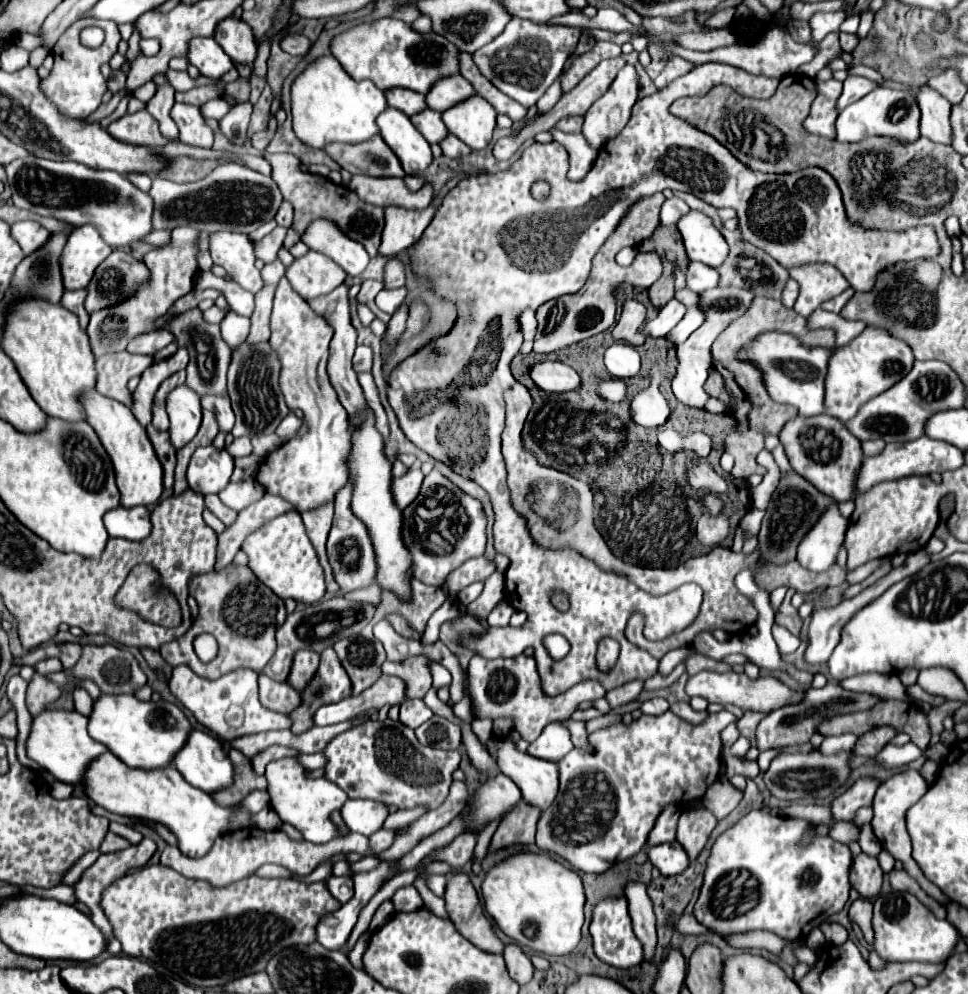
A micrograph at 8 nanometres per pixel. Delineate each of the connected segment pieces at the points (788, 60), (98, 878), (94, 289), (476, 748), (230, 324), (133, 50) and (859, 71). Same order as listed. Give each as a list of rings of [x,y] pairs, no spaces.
[[[773,26],[769,28],[759,44],[747,46],[747,44],[733,44],[727,48],[717,48],[711,52],[693,52],[693,50],[685,50],[685,48],[671,48],[675,56],[681,56],[693,64],[701,64],[701,62],[723,62],[741,70],[747,70],[749,74],[757,74],[757,76],[771,76],[771,78],[783,78],[787,74],[793,74],[801,64],[809,62],[815,54],[817,48],[815,46],[805,46],[805,44],[797,44],[795,40],[791,40],[790,33],[787,32],[785,26]]]
[[[143,838],[139,844],[129,846],[127,850],[121,850],[121,852],[115,852],[115,854],[101,854],[101,856],[97,858],[97,862],[95,862],[91,868],[87,868],[87,870],[83,872],[83,876],[81,876],[81,880],[75,884],[75,894],[77,894],[79,902],[83,902],[83,904],[89,906],[89,910],[91,910],[91,914],[93,914],[93,924],[97,924],[97,928],[99,928],[105,936],[111,936],[113,928],[111,928],[111,924],[109,924],[109,920],[107,920],[107,916],[105,916],[105,912],[103,912],[103,908],[101,908],[101,894],[105,892],[105,888],[109,888],[109,884],[113,884],[117,878],[121,878],[121,876],[127,874],[129,870],[143,868],[143,866],[149,862],[149,858],[155,854],[155,850],[157,850],[157,844],[155,844],[151,838]]]
[[[121,250],[111,252],[99,264],[91,280],[91,288],[87,288],[89,294],[85,300],[85,310],[95,312],[97,308],[113,306],[119,300],[125,300],[129,294],[133,294],[135,284],[145,282],[147,276],[149,270],[143,262]]]
[[[453,714],[453,718],[451,718],[451,722],[455,722],[457,726],[461,726],[463,746],[465,746],[465,750],[467,750],[471,762],[473,762],[479,770],[483,770],[483,772],[493,772],[493,770],[495,770],[493,758],[491,758],[491,754],[489,754],[487,750],[483,750],[483,746],[479,744],[477,736],[475,736],[473,730],[471,730],[471,722],[465,722],[465,720],[457,718],[455,714]]]
[[[225,316],[223,318],[221,336],[229,344],[231,350],[235,350],[249,336],[249,330],[245,330],[245,328],[247,328],[247,320],[243,316]]]
[[[133,22],[134,32],[128,41],[128,51],[126,53],[126,57],[129,60],[134,60],[134,59],[138,58],[138,56],[140,54],[141,37],[139,35],[139,32],[138,32],[135,24],[136,23]]]
[[[864,65],[851,67],[847,70],[847,73],[849,76],[855,75],[866,77],[872,81],[875,81],[878,84],[884,81],[883,77],[875,69]]]

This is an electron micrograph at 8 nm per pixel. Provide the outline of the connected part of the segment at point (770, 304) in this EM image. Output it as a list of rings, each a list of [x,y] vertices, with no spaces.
[[[755,298],[749,312],[745,312],[745,316],[737,318],[713,344],[713,366],[723,374],[725,378],[725,386],[727,392],[731,396],[731,400],[725,404],[717,398],[709,398],[705,404],[705,410],[711,414],[727,414],[731,418],[735,418],[737,422],[737,430],[733,434],[729,434],[729,438],[725,440],[725,452],[735,456],[735,464],[733,467],[733,476],[735,478],[749,478],[751,474],[759,474],[764,476],[765,468],[757,464],[757,454],[765,448],[765,434],[779,434],[779,430],[783,428],[783,424],[787,420],[791,420],[797,410],[793,406],[787,404],[779,404],[775,400],[769,398],[769,394],[765,392],[761,374],[757,372],[757,368],[751,368],[751,364],[745,364],[741,360],[735,358],[735,352],[749,344],[757,334],[765,332],[765,330],[781,330],[781,332],[789,332],[795,334],[799,340],[805,340],[807,344],[821,344],[821,346],[835,346],[835,332],[833,330],[815,330],[809,332],[807,330],[807,320],[803,316],[799,316],[795,310],[787,310],[779,300],[773,298]]]

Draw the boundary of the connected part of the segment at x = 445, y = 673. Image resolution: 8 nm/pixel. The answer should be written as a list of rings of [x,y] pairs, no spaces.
[[[431,662],[429,672],[431,672],[431,678],[433,678],[433,688],[441,688],[445,684],[451,684],[451,674],[445,666],[441,666],[437,662]]]

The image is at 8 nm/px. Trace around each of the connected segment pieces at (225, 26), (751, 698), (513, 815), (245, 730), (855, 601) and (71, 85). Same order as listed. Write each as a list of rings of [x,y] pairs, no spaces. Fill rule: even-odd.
[[[227,16],[225,20],[221,20],[215,28],[213,38],[231,56],[233,62],[251,64],[257,56],[257,44],[251,26],[239,16]]]
[[[707,670],[691,676],[685,690],[689,696],[701,696],[717,704],[733,704],[733,706],[739,706],[741,710],[751,710],[751,712],[761,712],[761,714],[769,714],[789,704],[797,704],[805,696],[805,692],[795,692],[773,676],[759,676],[751,680],[745,674],[737,674],[737,672],[719,674],[719,672],[707,672]]]
[[[521,800],[497,826],[491,848],[499,850],[501,846],[511,844],[533,844],[535,842],[535,826],[539,820],[541,810],[537,806],[527,804]]]
[[[175,666],[171,678],[171,692],[187,710],[193,712],[199,724],[203,724],[207,730],[213,730],[219,738],[227,742],[239,736],[265,730],[289,730],[291,728],[289,716],[271,712],[261,706],[257,696],[257,676],[259,674],[253,670],[239,668],[217,680],[205,680],[197,676],[189,666]]]
[[[917,550],[917,552],[909,554],[909,558],[905,560],[903,566],[893,568],[887,576],[883,576],[881,580],[877,580],[873,586],[869,586],[867,590],[863,590],[863,592],[857,594],[855,598],[851,598],[851,600],[843,600],[843,602],[837,604],[835,608],[817,610],[817,612],[813,614],[813,618],[811,618],[811,624],[809,624],[809,646],[807,646],[807,652],[805,652],[805,660],[807,660],[809,664],[823,664],[823,662],[827,662],[829,656],[831,656],[831,652],[833,652],[833,648],[839,644],[839,634],[841,634],[841,628],[845,626],[845,622],[849,622],[849,618],[851,618],[857,610],[861,610],[863,606],[867,606],[873,598],[881,596],[889,586],[893,586],[895,582],[901,582],[903,578],[913,576],[915,572],[919,572],[929,560],[931,560],[931,558],[929,558],[929,554],[927,554],[925,550]]]
[[[81,18],[77,22],[73,22],[63,36],[57,40],[57,44],[53,46],[53,58],[55,58],[55,66],[51,70],[51,76],[45,78],[41,82],[41,88],[45,92],[45,96],[49,96],[49,100],[53,100],[61,112],[65,116],[73,116],[73,118],[87,118],[91,112],[95,112],[101,104],[101,96],[107,90],[107,78],[103,78],[101,74],[101,66],[105,62],[111,60],[111,56],[117,52],[117,44],[119,44],[121,36],[117,30],[117,24],[109,22],[109,20],[95,20],[95,18]],[[85,26],[99,26],[105,32],[105,42],[99,48],[85,48],[79,40],[79,34]]]

